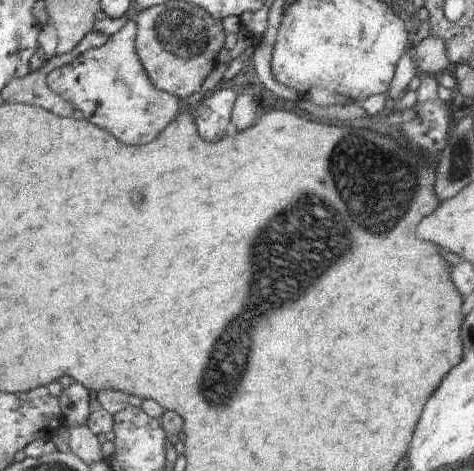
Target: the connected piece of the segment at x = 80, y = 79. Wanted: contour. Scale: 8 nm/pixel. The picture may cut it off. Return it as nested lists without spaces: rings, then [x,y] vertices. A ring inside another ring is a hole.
[[[129,20],[119,32],[110,36],[107,43],[99,48],[86,51],[70,64],[55,68],[47,76],[48,86],[58,96],[80,110],[84,120],[108,130],[116,140],[128,146],[140,146],[140,144],[152,142],[177,117],[181,107],[177,96],[157,89],[147,78],[146,71],[136,54],[135,36],[137,32],[138,24],[134,20]]]

